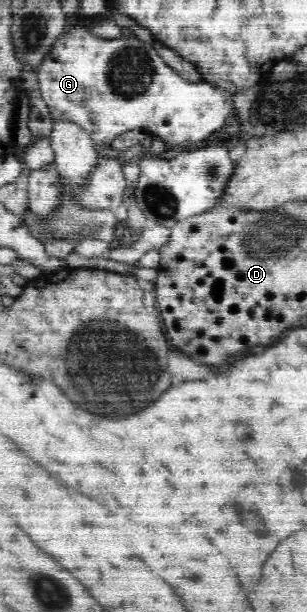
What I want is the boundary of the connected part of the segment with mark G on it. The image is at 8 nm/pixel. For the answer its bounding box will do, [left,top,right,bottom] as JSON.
[36,27,233,151]

